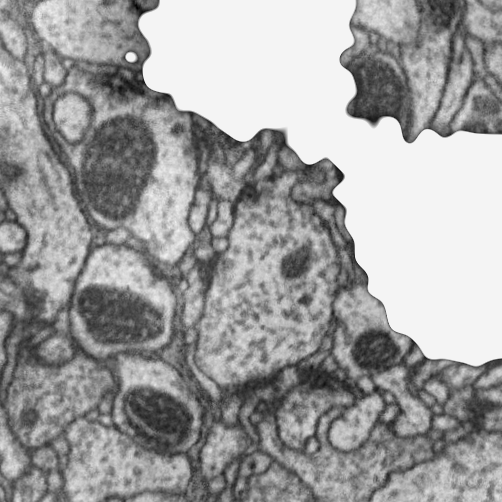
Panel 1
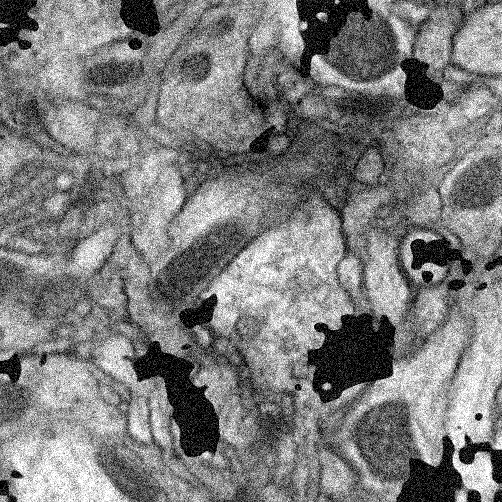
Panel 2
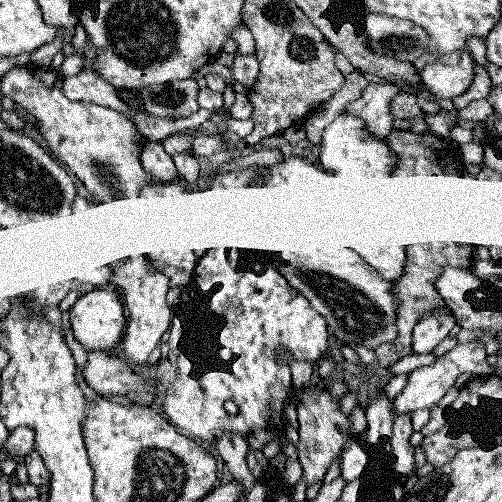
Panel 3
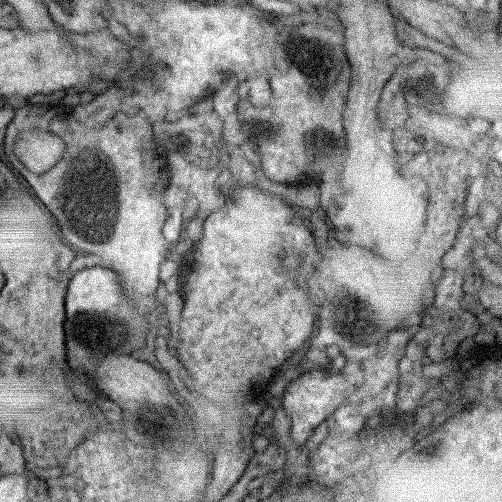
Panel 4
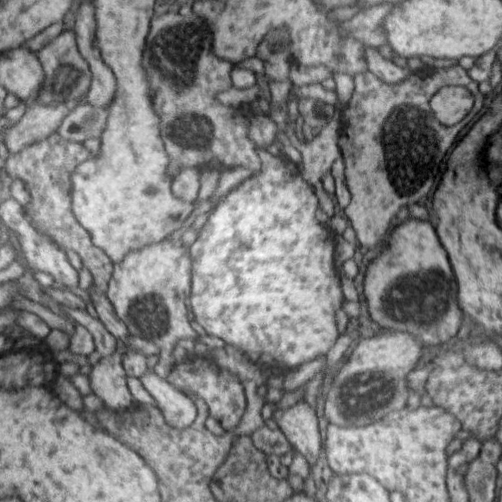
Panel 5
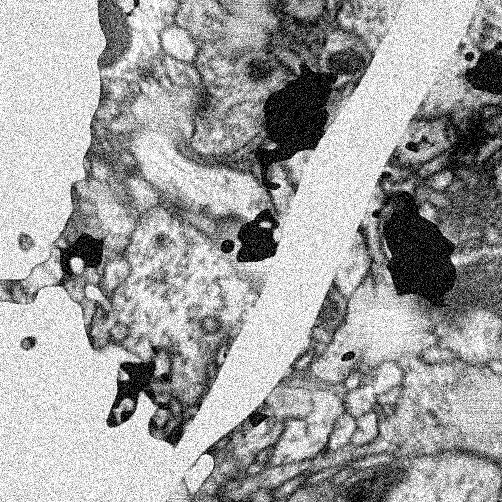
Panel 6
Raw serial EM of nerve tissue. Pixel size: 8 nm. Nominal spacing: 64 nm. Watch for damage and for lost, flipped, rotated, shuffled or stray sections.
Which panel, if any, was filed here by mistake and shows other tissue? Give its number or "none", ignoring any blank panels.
none

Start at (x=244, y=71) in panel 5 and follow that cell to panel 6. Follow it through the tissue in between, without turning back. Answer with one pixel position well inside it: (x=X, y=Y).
(x=177, y=44)

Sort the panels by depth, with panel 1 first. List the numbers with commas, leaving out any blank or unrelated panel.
1, 5, 4, 3, 2, 6

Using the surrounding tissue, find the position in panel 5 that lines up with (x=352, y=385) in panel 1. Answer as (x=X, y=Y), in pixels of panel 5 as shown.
(x=165, y=359)

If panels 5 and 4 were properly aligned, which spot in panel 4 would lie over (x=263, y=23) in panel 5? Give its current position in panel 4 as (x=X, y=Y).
(x=235, y=48)

